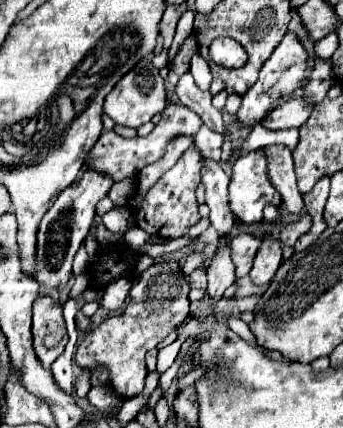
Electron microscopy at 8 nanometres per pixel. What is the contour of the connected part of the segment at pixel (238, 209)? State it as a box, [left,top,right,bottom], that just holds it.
[229,150,281,222]

